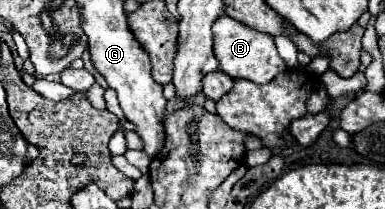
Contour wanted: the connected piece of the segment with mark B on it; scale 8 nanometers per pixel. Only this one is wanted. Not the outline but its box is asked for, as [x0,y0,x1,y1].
[214,16,286,84]

